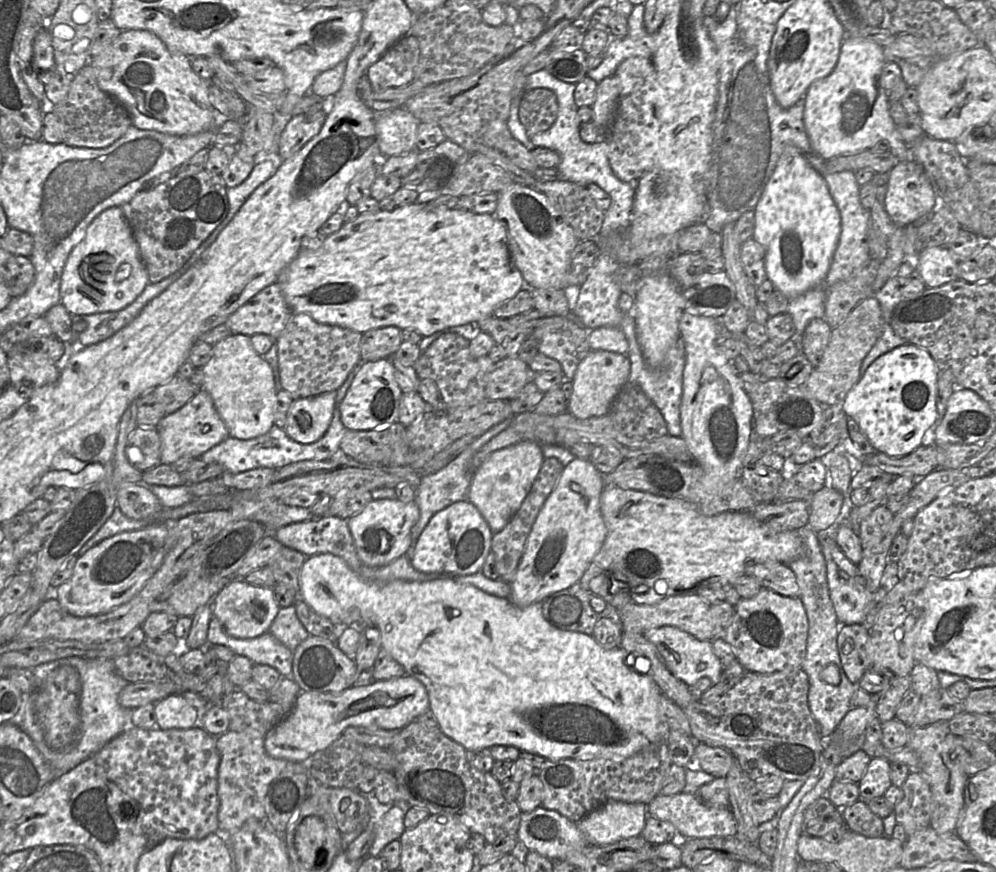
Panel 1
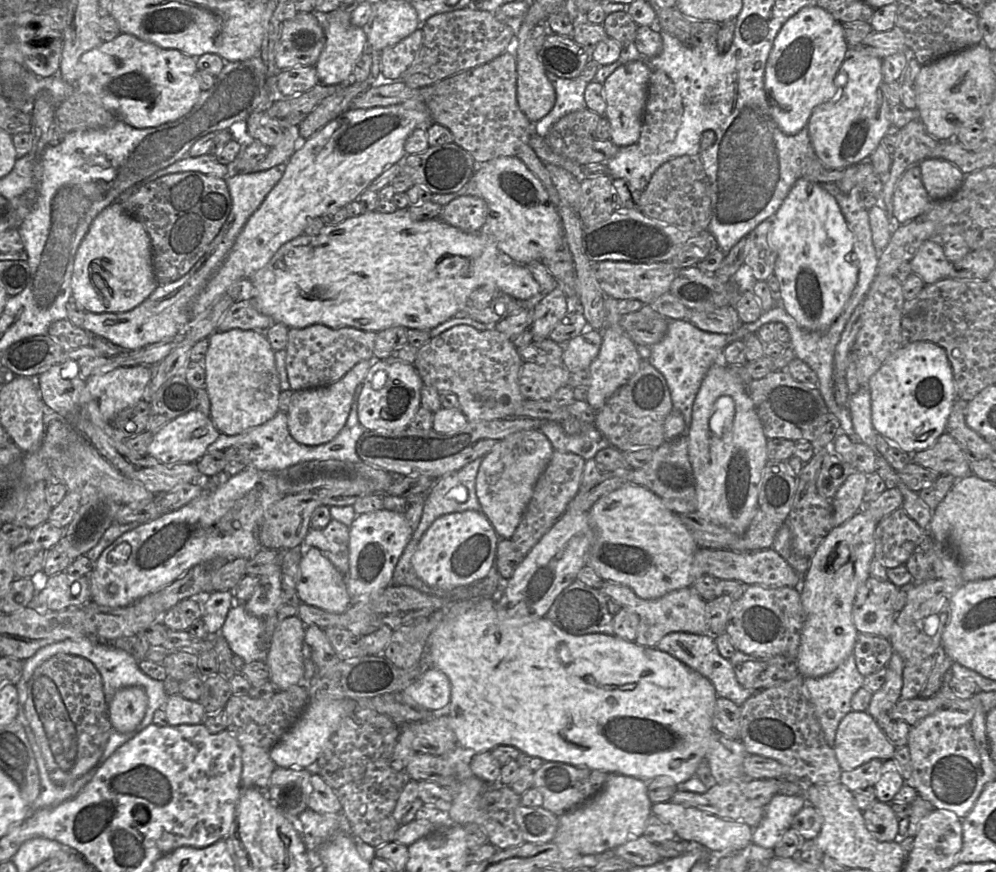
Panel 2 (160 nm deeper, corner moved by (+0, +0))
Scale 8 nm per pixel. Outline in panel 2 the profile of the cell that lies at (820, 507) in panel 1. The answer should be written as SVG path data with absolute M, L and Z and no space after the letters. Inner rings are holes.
M855 471L838 489L831 501L834 527L844 524L861 510L868 476Z

